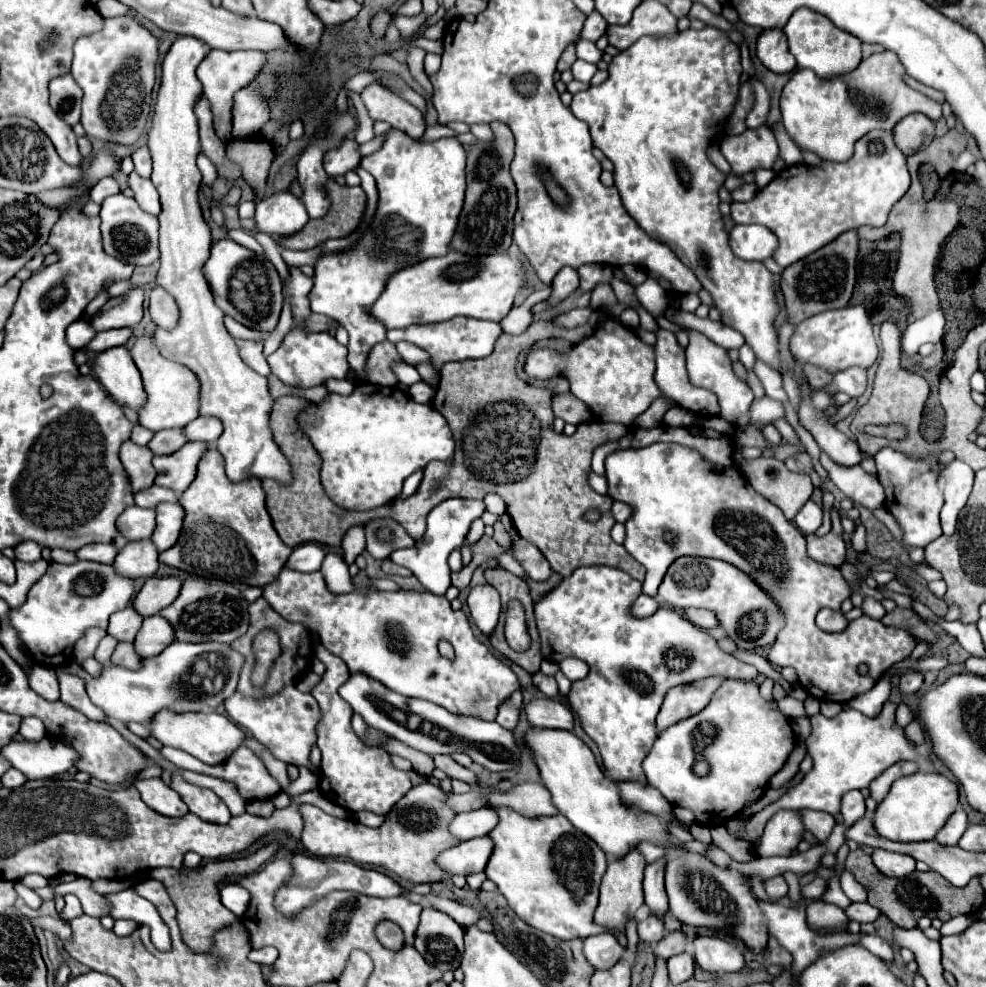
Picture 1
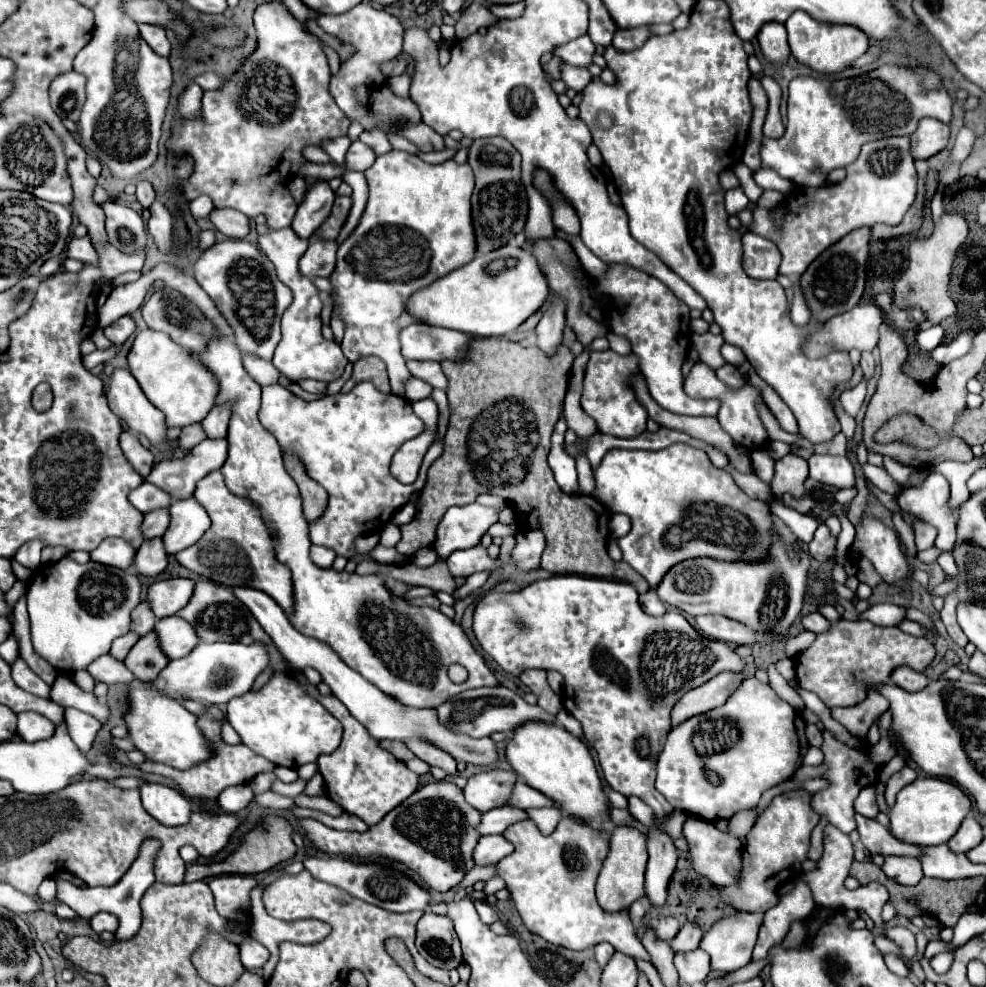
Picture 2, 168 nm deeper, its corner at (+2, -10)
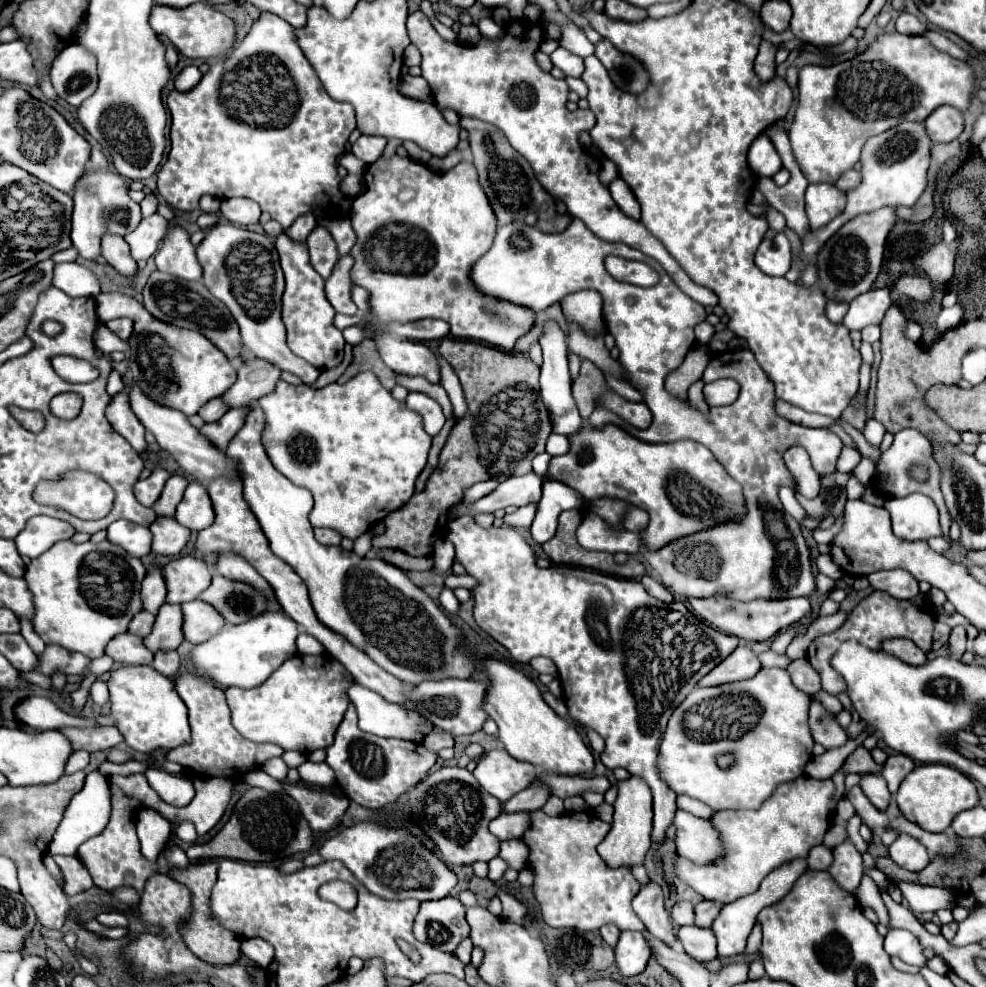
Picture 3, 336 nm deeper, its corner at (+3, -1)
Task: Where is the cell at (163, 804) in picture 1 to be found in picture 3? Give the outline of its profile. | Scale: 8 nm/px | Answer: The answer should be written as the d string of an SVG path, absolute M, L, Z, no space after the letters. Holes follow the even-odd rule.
M150 766L146 770L146 778L150 786L160 794L160 798L172 806L186 806L194 798L194 786L192 780L186 776L170 774L158 766Z

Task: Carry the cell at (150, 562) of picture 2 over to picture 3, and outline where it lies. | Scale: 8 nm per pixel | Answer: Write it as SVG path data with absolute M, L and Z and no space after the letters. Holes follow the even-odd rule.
M158 516L154 524L150 524L150 530L154 536L152 552L162 556L180 554L192 534L186 526L182 526L176 518L170 518L170 516Z

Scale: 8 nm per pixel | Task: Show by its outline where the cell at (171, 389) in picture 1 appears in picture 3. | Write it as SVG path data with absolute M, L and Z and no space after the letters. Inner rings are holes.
M108 292L96 296L96 312L99 320L106 323L117 316L134 320L134 332L130 344L130 376L132 382L156 404L176 408L186 416L198 414L198 410L212 398L222 396L236 382L236 368L226 354L202 336L200 332L178 328L154 318L142 302L122 292Z

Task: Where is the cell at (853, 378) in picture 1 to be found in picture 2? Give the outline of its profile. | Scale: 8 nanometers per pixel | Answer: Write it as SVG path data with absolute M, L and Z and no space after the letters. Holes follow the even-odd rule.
M863 353L861 355L861 369L863 369L863 379L869 381L873 377L873 371L875 371L875 363L873 363L873 355L871 353Z

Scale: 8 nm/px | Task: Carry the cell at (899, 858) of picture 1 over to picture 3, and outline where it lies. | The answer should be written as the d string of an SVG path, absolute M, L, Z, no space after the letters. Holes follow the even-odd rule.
M900 834L892 844L890 844L890 858L912 872L918 872L922 868L926 868L926 864L930 864L930 856L928 850L912 836L908 834Z

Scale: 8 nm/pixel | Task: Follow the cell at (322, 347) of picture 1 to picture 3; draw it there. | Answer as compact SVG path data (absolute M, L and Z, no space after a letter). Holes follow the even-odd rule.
M280 234L276 238L276 250L280 254L280 266L286 278L286 290L282 296L282 322L286 326L288 348L320 370L338 366L342 362L342 350L346 342L342 332L334 326L336 312L324 296L324 278L312 268L306 244L298 244L286 238L286 234Z

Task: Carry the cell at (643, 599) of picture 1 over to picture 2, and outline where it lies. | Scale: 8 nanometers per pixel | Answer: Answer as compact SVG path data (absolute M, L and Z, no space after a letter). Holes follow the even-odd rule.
M647 591L647 593L639 595L639 603L641 603L641 607L643 607L643 611L647 615L657 617L657 615L663 615L665 613L665 605L659 601L659 597L657 597L655 591Z

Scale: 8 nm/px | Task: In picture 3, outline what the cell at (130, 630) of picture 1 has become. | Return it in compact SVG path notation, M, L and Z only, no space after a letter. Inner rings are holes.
M150 568L144 582L142 582L142 602L144 610L156 614L158 608L166 600L166 582L160 568Z

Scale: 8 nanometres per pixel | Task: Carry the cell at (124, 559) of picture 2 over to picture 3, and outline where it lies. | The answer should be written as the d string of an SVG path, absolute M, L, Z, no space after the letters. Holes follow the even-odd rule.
M116 520L108 526L108 540L126 548L132 556L146 556L152 550L152 532L148 526L140 526L128 520Z

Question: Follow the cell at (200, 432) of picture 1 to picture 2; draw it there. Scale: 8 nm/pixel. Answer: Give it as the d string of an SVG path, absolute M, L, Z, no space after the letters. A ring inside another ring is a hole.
M211 409L209 415L201 421L201 427L207 435L207 439L223 439L227 435L227 423L229 423L229 409Z

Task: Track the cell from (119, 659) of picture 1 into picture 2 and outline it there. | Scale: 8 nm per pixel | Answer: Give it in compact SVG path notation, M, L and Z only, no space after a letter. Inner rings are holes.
M151 631L151 633L147 633L147 637L141 637L131 647L131 651L123 663L127 669L131 669L135 679L151 683L151 681L155 681L159 671L169 663L169 659L163 657L163 653L159 653L155 633Z

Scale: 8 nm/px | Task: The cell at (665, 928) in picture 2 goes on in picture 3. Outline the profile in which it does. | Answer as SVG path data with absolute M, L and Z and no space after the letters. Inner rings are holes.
M678 902L672 908L672 922L678 926L694 924L694 904L692 902Z

